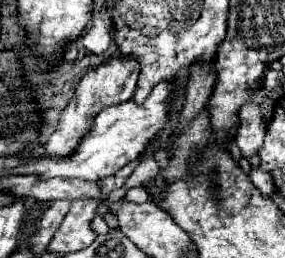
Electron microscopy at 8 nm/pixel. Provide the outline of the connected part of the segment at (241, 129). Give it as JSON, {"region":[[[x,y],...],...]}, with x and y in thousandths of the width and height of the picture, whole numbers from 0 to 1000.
{"region":[[[916,337],[888,376],[881,399],[860,399],[839,422],[839,492],[832,492],[832,562],[853,593],[853,609],[881,616],[916,554],[923,554],[923,508],[937,508],[937,484],[916,461],[916,399],[937,376],[930,345]]]}

